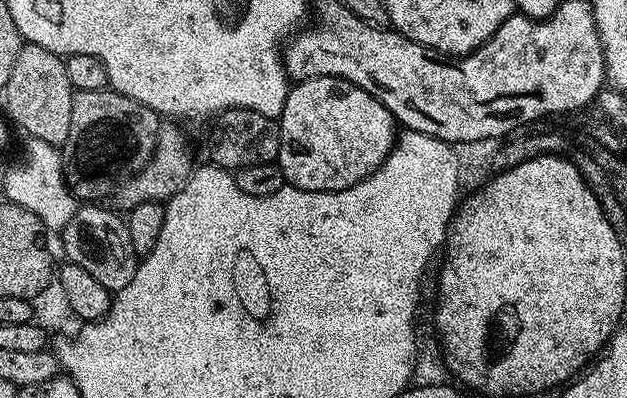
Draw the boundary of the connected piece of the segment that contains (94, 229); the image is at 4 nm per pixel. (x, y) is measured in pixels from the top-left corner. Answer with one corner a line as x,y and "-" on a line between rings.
82,203
69,214
70,222
62,229
62,249
66,252
65,260
69,264
84,267
84,271
88,271
96,283
117,291
132,283
139,258
132,247
132,239
128,239
125,220
104,206
102,203

